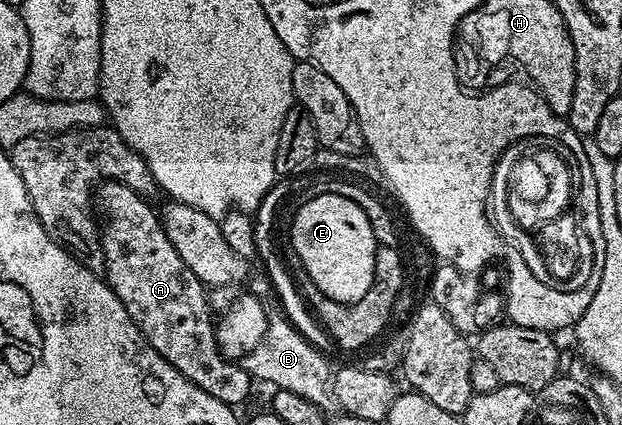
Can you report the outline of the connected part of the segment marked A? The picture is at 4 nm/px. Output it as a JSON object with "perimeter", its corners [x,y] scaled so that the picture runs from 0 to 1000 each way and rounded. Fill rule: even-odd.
{"perimeter":[[[169,424],[153,445],[151,480],[158,499],[161,487],[164,511],[164,647],[183,692],[190,692],[190,711],[203,720],[203,739],[209,739],[235,805],[280,871],[312,899],[312,908],[331,918],[331,927],[344,927],[350,946],[384,955],[404,927],[408,896],[384,854],[362,847],[352,828],[331,673],[286,607],[286,588],[273,579],[252,492],[249,499],[238,478],[223,452],[190,424]]]}

